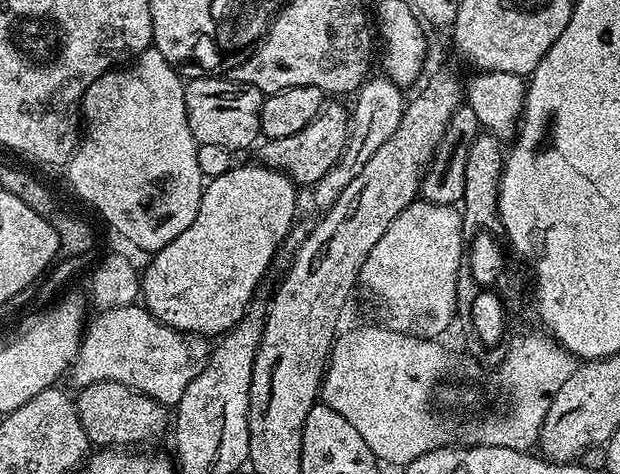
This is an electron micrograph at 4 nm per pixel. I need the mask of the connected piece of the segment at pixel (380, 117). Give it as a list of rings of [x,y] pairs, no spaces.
[[[384,75],[375,77],[365,81],[355,94],[356,106],[351,106],[350,109],[348,148],[338,159],[336,166],[326,175],[322,175],[322,179],[318,179],[316,185],[311,186],[312,201],[317,205],[317,210],[328,209],[336,202],[338,195],[346,191],[346,183],[350,183],[350,179],[354,179],[354,175],[362,171],[366,159],[370,159],[370,155],[374,155],[374,151],[378,151],[378,147],[382,147],[382,143],[386,143],[386,139],[394,135],[394,131],[398,131],[398,123],[402,123],[406,104],[405,90]]]

